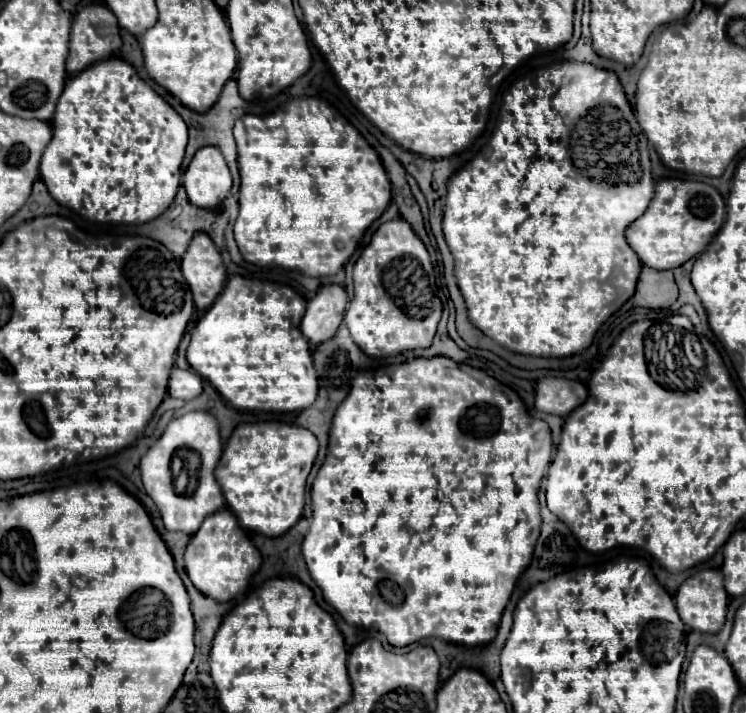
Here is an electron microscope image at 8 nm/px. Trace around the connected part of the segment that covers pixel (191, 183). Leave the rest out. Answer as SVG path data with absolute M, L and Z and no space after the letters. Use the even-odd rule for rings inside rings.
M203 146L195 152L183 174L183 186L191 204L199 208L213 208L221 204L231 190L231 174L217 146Z

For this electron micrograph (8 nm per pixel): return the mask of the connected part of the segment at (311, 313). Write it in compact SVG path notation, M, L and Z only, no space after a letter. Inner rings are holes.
M337 284L321 286L307 302L307 312L301 320L301 332L311 344L321 344L335 336L347 306L347 292Z

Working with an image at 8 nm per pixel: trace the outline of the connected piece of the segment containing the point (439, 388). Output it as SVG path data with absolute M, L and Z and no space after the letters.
M447 356L413 358L401 364L359 371L351 381L349 396L339 404L329 433L328 452L311 488L313 520L301 551L311 578L323 590L323 598L353 626L377 626L387 636L391 646L409 646L421 638L437 636L447 642L465 646L487 644L497 634L501 612L509 602L517 576L532 561L533 548L539 538L541 516L537 490L549 466L553 452L551 432L547 422L531 418L523 400L515 390L497 382L477 368L457 364Z

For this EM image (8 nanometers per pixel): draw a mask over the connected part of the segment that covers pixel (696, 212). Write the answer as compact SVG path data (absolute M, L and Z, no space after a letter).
M665 178L657 184L647 212L627 228L625 236L643 264L655 270L671 270L701 254L723 222L725 202L713 186L695 180Z

